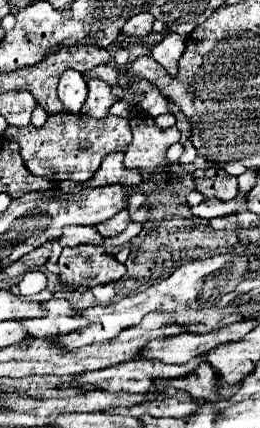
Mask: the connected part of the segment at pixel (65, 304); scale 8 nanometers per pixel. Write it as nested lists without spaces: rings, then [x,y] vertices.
[[[51,299],[42,307],[47,311],[46,317],[22,320],[30,336],[41,338],[62,335],[88,323],[84,317],[76,316],[71,302],[66,299]]]

